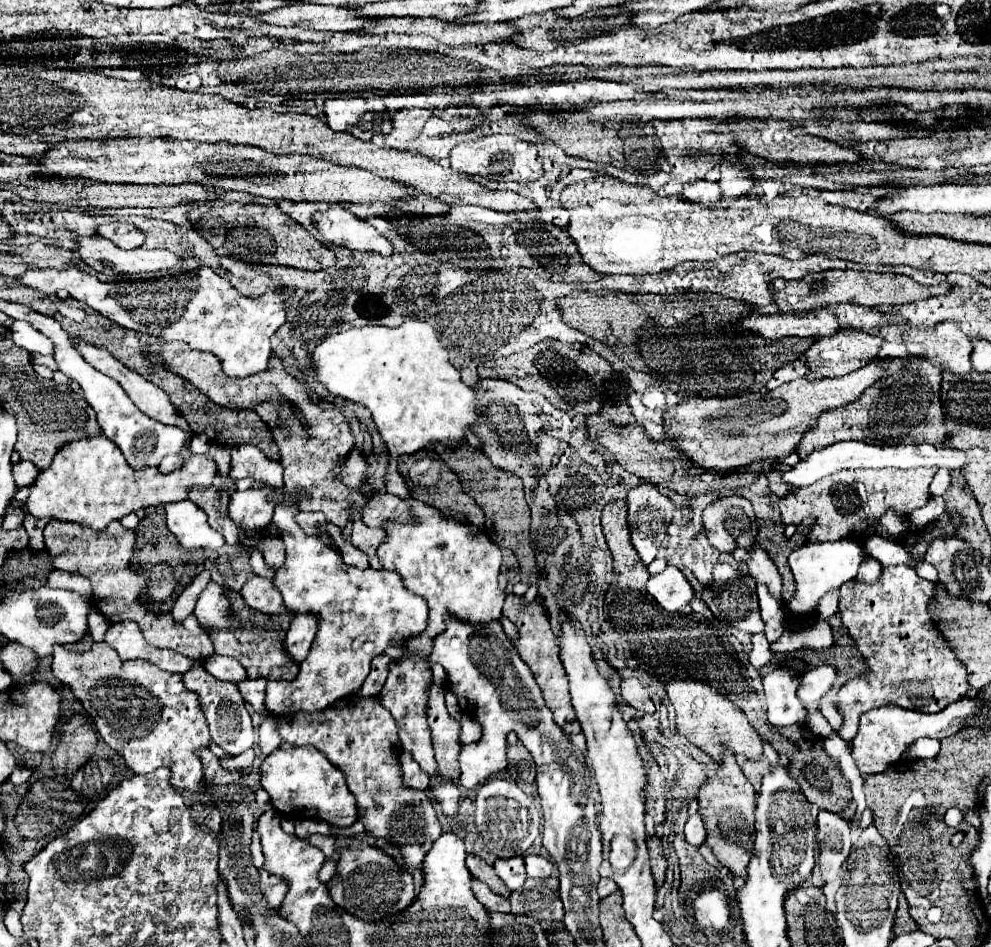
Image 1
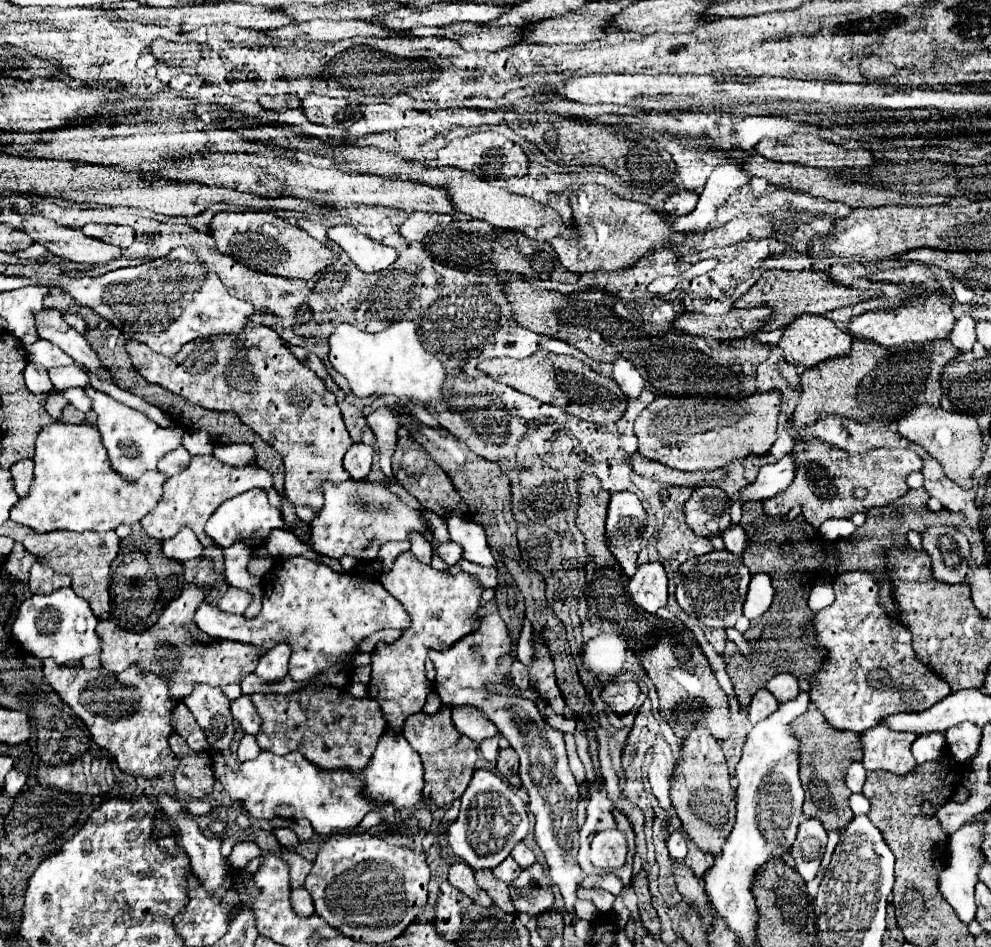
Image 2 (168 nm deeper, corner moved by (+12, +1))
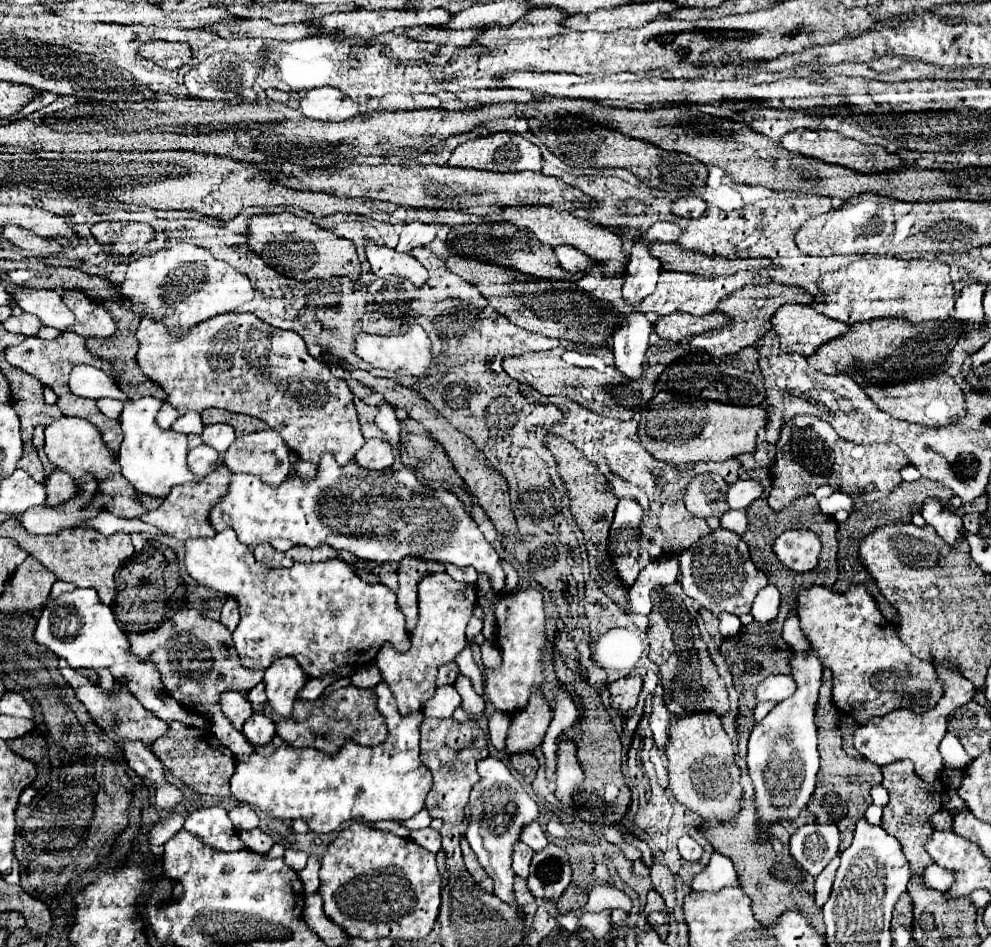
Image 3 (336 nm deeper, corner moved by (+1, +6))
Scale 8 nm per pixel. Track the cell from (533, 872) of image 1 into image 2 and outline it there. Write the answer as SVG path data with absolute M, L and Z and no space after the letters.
M522 841L520 845L516 845L516 849L512 849L512 857L514 857L514 861L516 861L522 869L530 867L530 865L536 861L536 857L534 857L532 849L530 849L524 841Z

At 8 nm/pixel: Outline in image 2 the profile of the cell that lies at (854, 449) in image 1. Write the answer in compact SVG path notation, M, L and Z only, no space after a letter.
M784 455L780 461L772 465L764 465L756 477L754 483L750 483L740 493L740 501L764 501L768 497L774 497L782 489L786 489L794 479L794 463L790 455Z

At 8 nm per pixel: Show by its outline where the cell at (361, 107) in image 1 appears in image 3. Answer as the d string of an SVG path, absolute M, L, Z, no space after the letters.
M313 88L301 98L301 114L320 121L341 122L359 114L359 104L339 88Z

